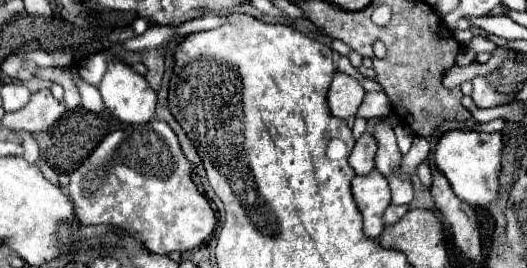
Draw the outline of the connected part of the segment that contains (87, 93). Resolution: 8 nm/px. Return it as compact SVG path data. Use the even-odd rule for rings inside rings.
M79 80L79 90L81 90L81 98L83 98L81 100L83 108L93 110L93 112L105 112L105 104L101 102L101 96L95 86L89 86L85 80Z

